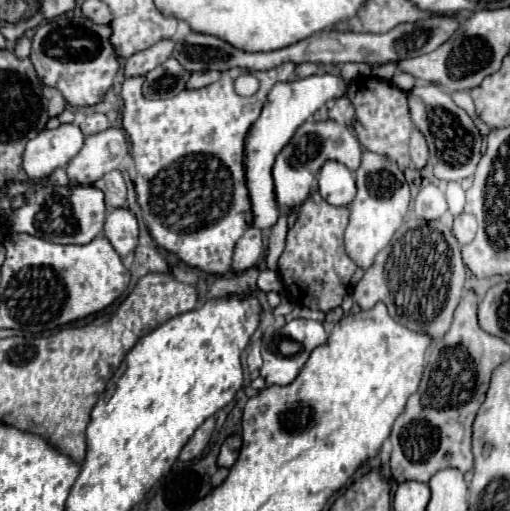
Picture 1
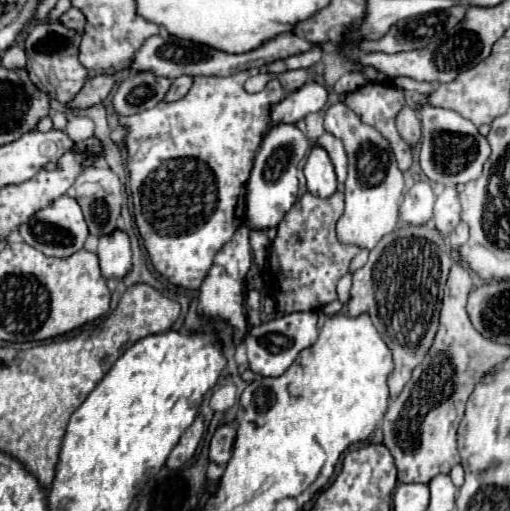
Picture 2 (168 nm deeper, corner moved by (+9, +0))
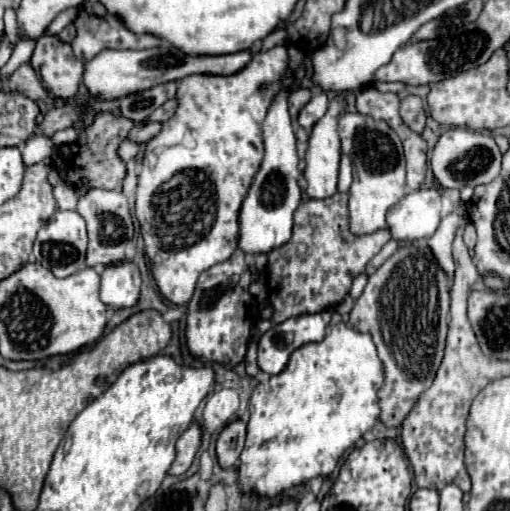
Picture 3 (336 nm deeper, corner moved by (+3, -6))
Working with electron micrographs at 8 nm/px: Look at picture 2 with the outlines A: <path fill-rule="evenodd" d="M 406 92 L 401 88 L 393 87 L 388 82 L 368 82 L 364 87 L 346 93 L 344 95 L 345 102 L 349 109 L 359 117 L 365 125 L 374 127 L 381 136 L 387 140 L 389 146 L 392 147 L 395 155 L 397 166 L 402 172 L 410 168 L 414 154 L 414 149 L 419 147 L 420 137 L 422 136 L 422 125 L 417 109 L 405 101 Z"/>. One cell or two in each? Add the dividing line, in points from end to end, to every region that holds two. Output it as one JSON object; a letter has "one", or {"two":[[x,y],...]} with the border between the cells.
{"A":{"two":[[407,103],[397,113],[395,127],[402,139],[413,149]]}}

